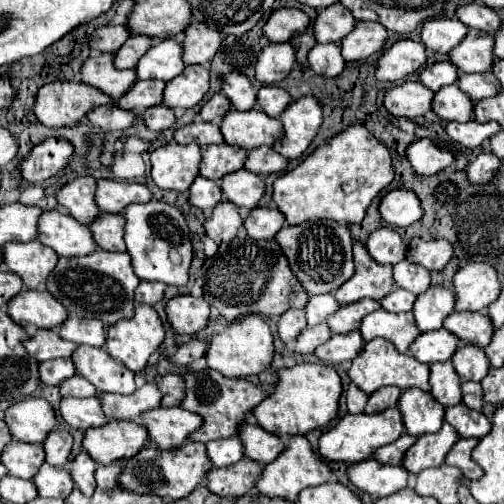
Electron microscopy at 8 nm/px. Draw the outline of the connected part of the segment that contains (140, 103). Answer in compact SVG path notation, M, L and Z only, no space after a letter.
M161 79L137 81L133 89L117 101L117 105L121 109L137 111L139 115L143 115L143 111L147 111L149 107L163 103L163 89L165 89L165 81Z

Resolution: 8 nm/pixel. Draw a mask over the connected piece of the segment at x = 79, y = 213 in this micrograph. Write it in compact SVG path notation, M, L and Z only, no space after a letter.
M79 177L73 183L67 183L59 193L57 201L63 205L79 223L89 225L99 215L99 207L95 203L95 177Z

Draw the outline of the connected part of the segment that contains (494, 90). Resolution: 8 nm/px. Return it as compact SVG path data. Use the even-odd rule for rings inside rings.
M491 71L473 73L473 75L461 73L459 81L457 81L457 87L463 89L473 101L493 97L493 95L497 95L501 91L501 83L495 79L495 75Z

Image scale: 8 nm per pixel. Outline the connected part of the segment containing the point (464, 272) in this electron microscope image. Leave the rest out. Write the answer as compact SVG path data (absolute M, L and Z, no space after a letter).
M469 263L453 277L457 293L457 311L485 311L503 289L495 267L487 263Z

